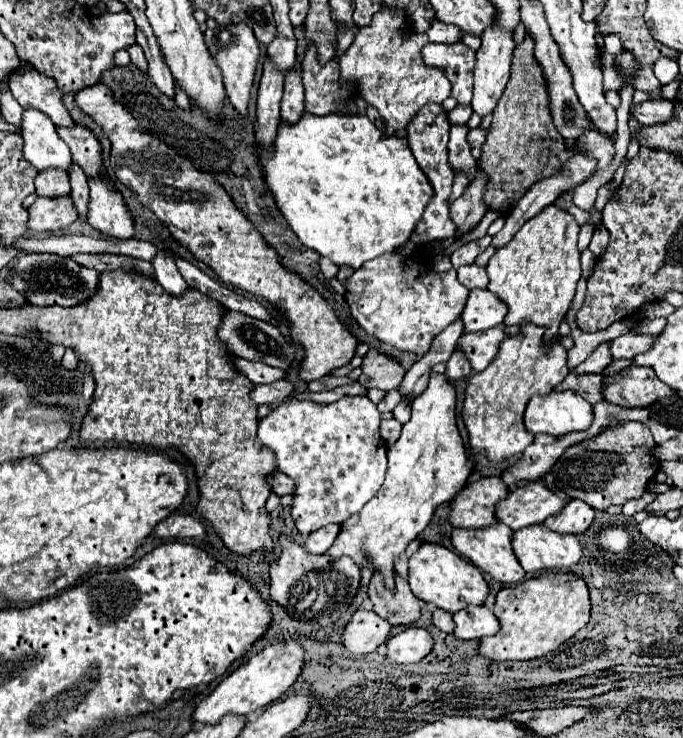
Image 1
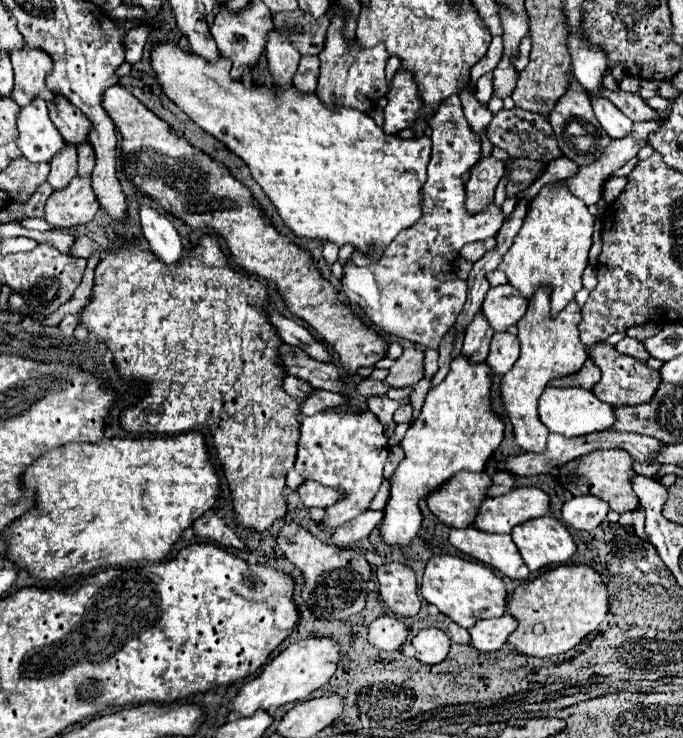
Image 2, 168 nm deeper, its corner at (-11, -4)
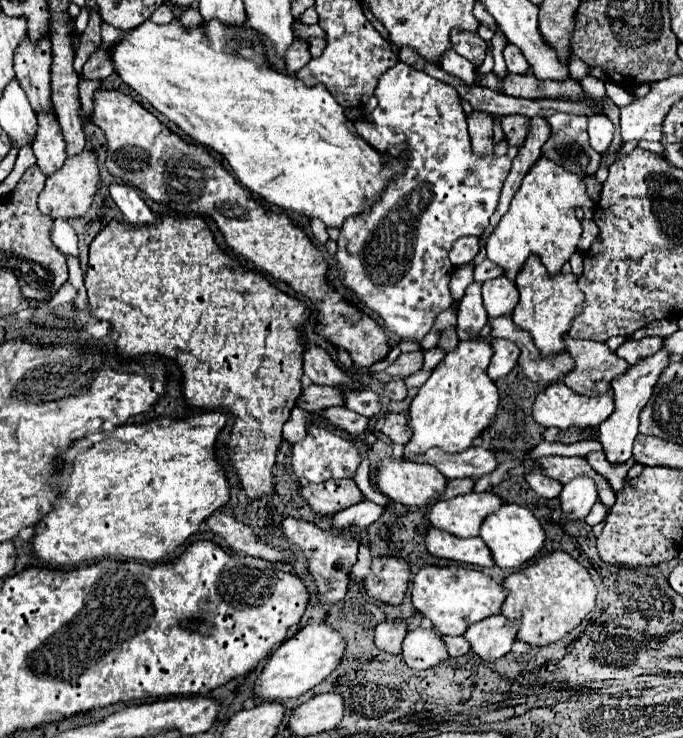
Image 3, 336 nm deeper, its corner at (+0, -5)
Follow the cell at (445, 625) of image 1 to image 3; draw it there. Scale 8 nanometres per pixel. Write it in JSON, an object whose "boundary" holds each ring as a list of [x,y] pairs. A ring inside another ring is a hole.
{"boundary":[[[443,636],[443,642],[447,646],[449,656],[461,656],[461,654],[467,654],[471,650],[469,642],[463,636]]]}

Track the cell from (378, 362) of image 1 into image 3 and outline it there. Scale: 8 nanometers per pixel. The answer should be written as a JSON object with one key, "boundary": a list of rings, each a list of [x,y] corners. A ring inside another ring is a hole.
{"boundary":[[[409,352],[409,354],[401,354],[385,372],[389,376],[397,376],[397,378],[407,378],[415,372],[421,370],[423,364],[423,352]]]}

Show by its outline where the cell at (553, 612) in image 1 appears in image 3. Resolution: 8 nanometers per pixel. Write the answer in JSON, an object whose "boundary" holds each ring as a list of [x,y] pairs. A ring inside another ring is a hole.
{"boundary":[[[561,550],[537,558],[537,562],[527,568],[513,572],[505,578],[503,588],[507,590],[507,598],[501,606],[501,614],[507,620],[519,622],[517,640],[531,646],[549,646],[559,642],[583,622],[583,618],[595,608],[597,598],[597,588],[589,572]]]}

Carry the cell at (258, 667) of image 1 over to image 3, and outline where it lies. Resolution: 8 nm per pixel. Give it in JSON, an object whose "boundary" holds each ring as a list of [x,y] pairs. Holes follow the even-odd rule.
{"boundary":[[[307,624],[273,652],[263,672],[257,676],[253,692],[263,700],[277,700],[277,702],[287,698],[299,698],[337,668],[343,650],[345,640],[337,630],[329,628],[327,624]]]}

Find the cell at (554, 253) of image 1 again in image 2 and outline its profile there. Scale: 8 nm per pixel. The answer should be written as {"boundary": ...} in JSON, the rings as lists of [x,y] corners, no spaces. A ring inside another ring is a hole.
{"boundary":[[[564,181],[544,185],[532,199],[536,201],[528,207],[524,225],[512,247],[504,253],[500,269],[506,273],[508,283],[526,299],[530,299],[540,285],[552,285],[552,315],[558,315],[582,289],[582,271],[588,265],[594,217],[584,201],[568,191]]]}

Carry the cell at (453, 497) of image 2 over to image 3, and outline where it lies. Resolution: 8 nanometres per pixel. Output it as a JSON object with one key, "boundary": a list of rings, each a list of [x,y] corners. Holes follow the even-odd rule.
{"boundary":[[[383,460],[377,468],[377,484],[385,496],[389,496],[393,502],[407,506],[409,510],[425,510],[435,500],[439,500],[447,488],[445,476],[435,466],[403,460]]]}

